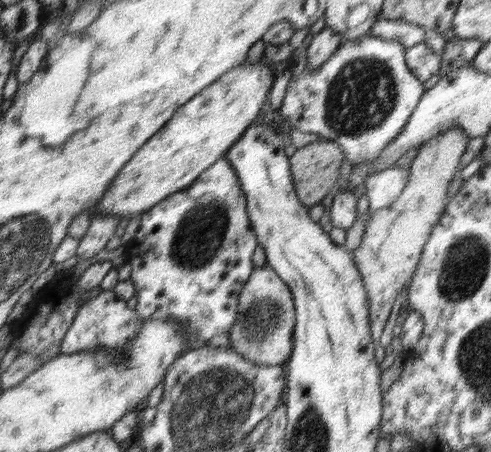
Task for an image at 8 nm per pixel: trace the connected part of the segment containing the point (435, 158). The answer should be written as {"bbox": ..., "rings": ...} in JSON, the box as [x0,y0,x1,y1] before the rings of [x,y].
{"bbox":[352,129,469,342],"rings":[[[447,129],[444,134],[424,142],[410,164],[409,183],[391,205],[371,213],[361,245],[352,251],[367,294],[373,342],[380,339],[395,297],[412,279],[432,229],[446,208],[449,184],[458,174],[457,168],[469,140],[461,129]]]}

